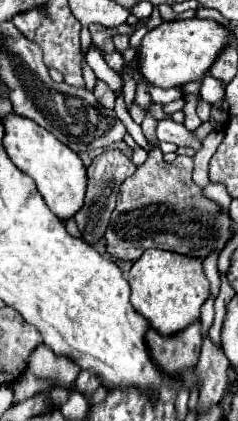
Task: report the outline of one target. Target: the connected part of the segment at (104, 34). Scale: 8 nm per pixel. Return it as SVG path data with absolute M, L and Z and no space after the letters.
M127 23L125 25L119 25L115 29L105 29L103 25L89 25L89 31L91 31L91 37L93 37L93 43L105 51L105 53L111 53L113 51L113 37L119 35L119 33L129 33L133 31Z

